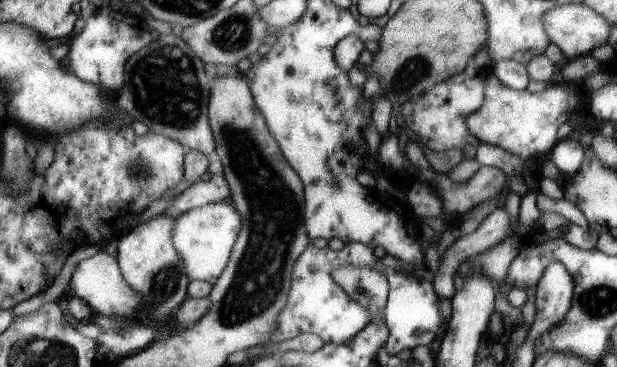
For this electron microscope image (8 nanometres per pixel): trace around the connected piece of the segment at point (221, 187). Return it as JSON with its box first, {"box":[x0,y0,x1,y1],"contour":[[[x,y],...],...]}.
{"box":[162,175,231,219],"contour":[[[211,175],[208,179],[201,179],[189,185],[179,198],[169,206],[162,215],[176,219],[180,214],[195,207],[202,207],[209,203],[227,201],[231,196],[231,189],[224,176]]]}

